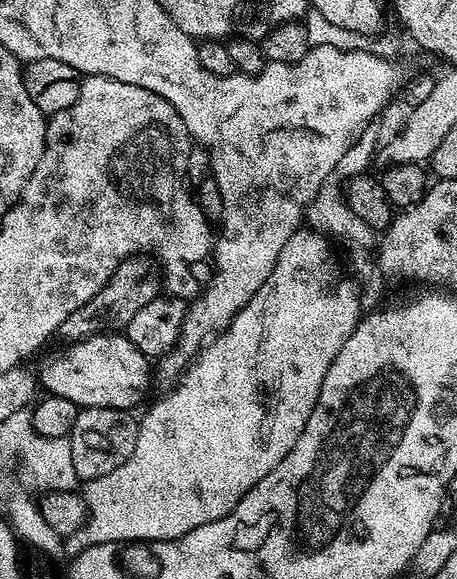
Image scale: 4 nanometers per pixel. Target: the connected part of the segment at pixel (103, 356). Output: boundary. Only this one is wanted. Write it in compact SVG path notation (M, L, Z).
M102 332L79 342L68 343L41 366L39 386L42 391L63 396L79 408L98 406L132 411L145 398L151 382L151 362L121 332Z

